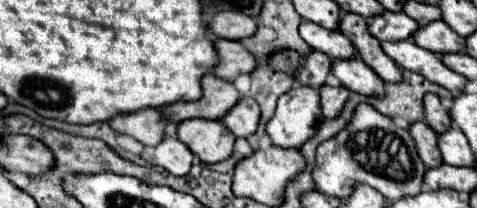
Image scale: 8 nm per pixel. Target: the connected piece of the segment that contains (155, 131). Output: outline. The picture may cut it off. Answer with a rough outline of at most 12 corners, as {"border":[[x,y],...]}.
{"border":[[157,109],[123,113],[111,129],[157,145],[169,123]]}

